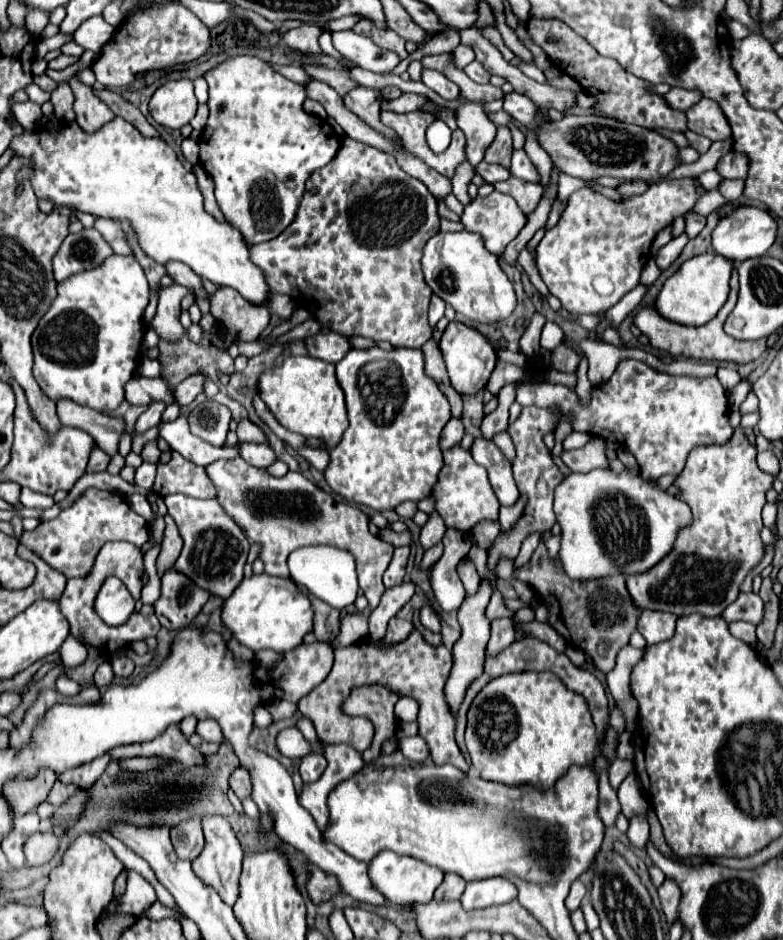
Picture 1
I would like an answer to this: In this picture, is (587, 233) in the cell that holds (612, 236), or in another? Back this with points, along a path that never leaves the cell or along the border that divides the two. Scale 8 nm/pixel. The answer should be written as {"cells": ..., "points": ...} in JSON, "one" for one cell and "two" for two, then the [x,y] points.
{"cells":"one","points":[[601,227]]}

